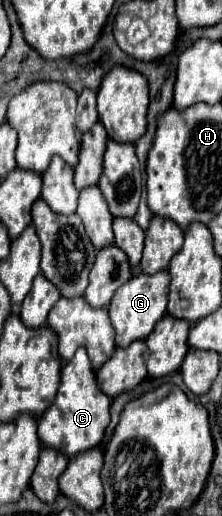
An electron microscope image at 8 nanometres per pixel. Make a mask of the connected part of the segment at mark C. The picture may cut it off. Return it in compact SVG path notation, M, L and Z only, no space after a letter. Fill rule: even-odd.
M78 349L76 355L62 367L60 387L54 403L38 417L38 437L42 445L62 451L66 457L74 457L100 443L110 423L112 399L96 385L96 377L86 355L86 349Z

